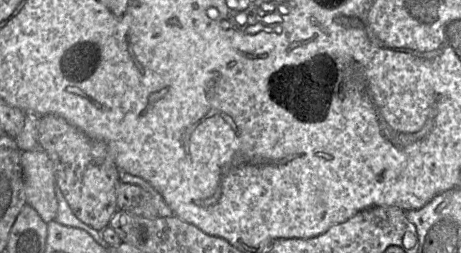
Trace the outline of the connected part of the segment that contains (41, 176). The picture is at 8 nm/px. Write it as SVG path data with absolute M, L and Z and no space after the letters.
M41 146L22 151L21 164L27 203L38 212L45 223L55 220L58 210L56 179L53 163L47 152Z

